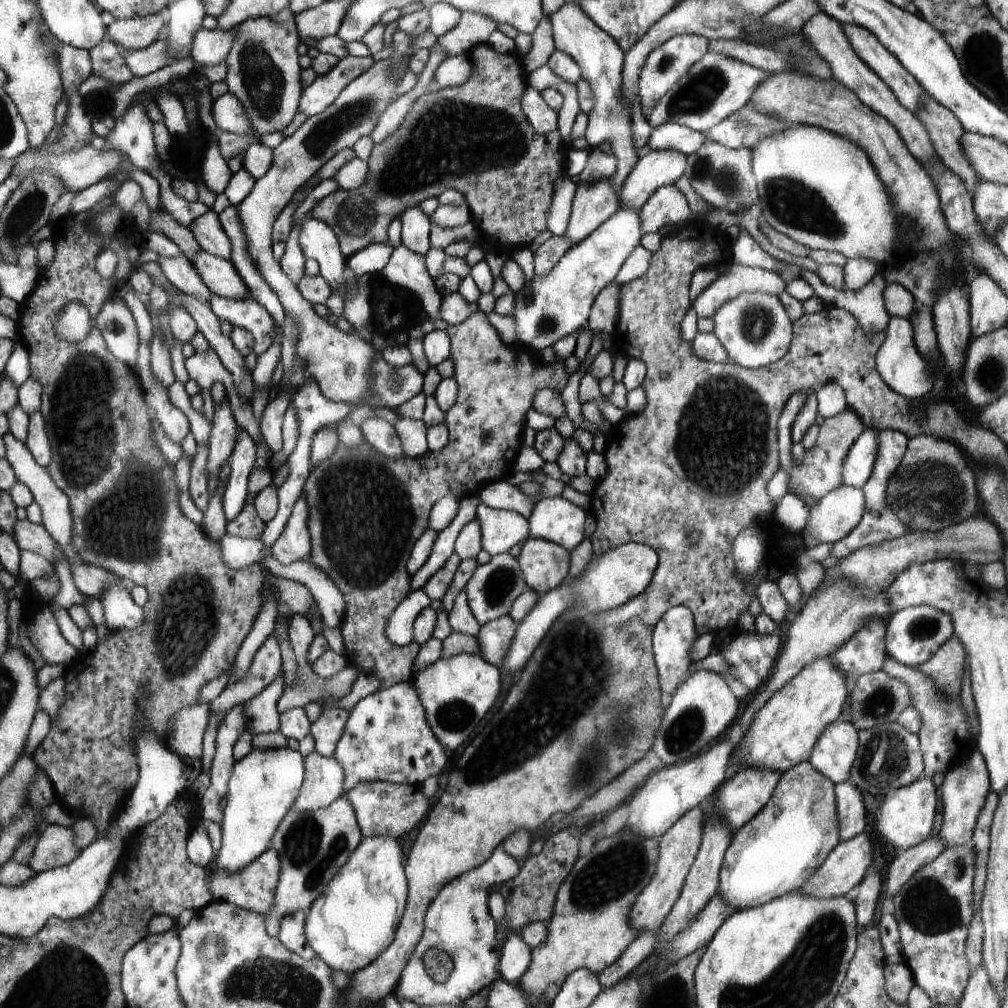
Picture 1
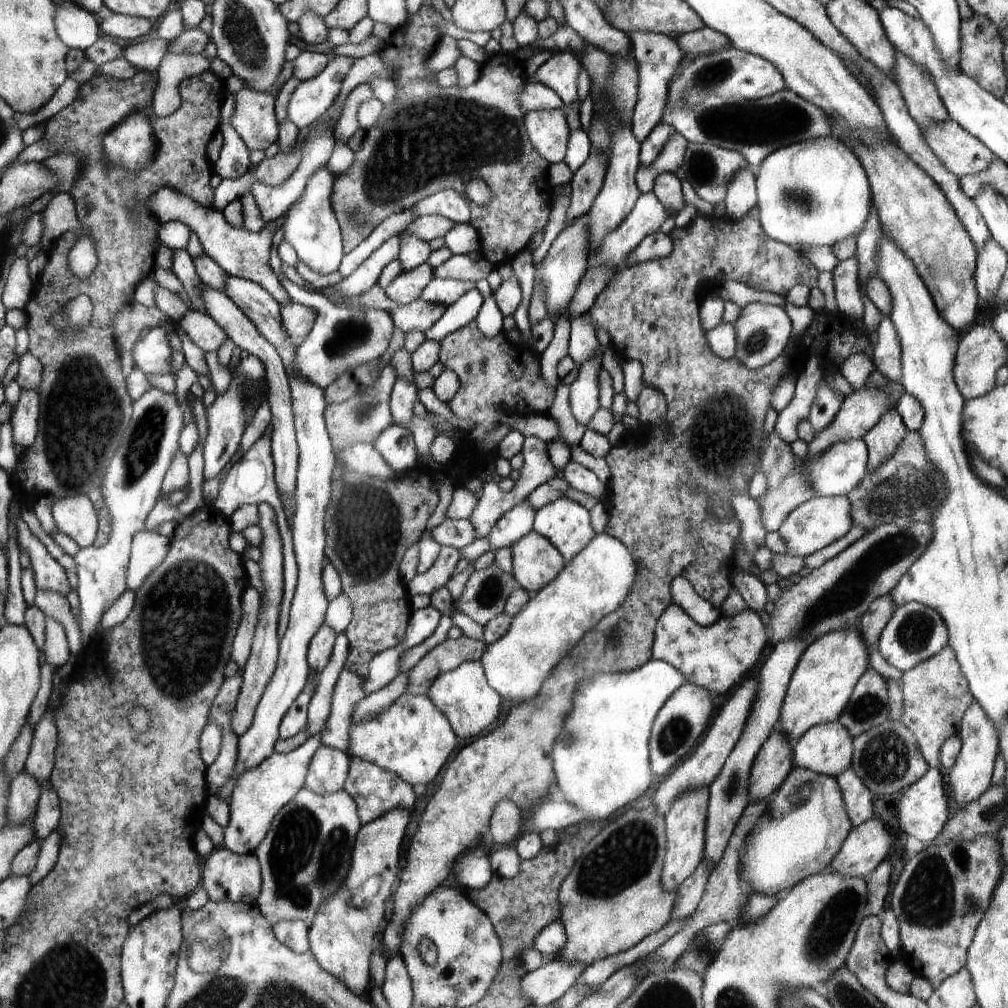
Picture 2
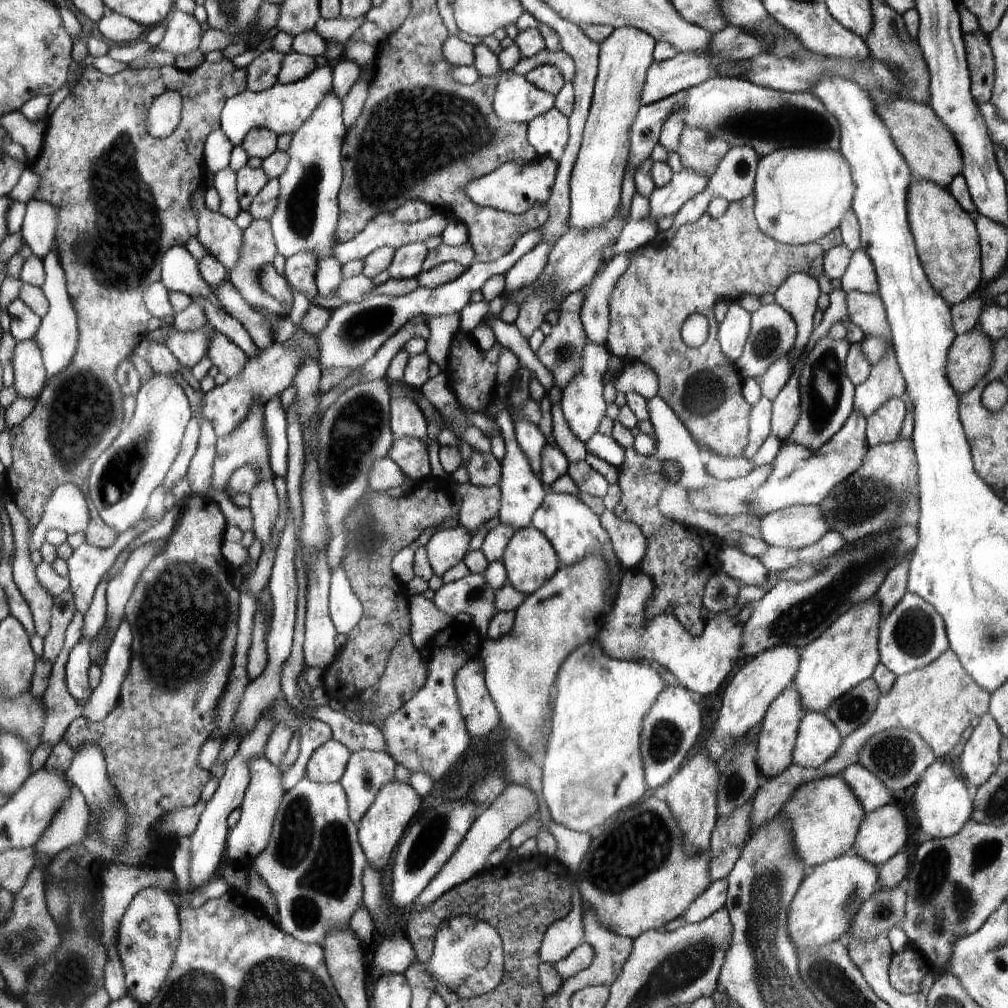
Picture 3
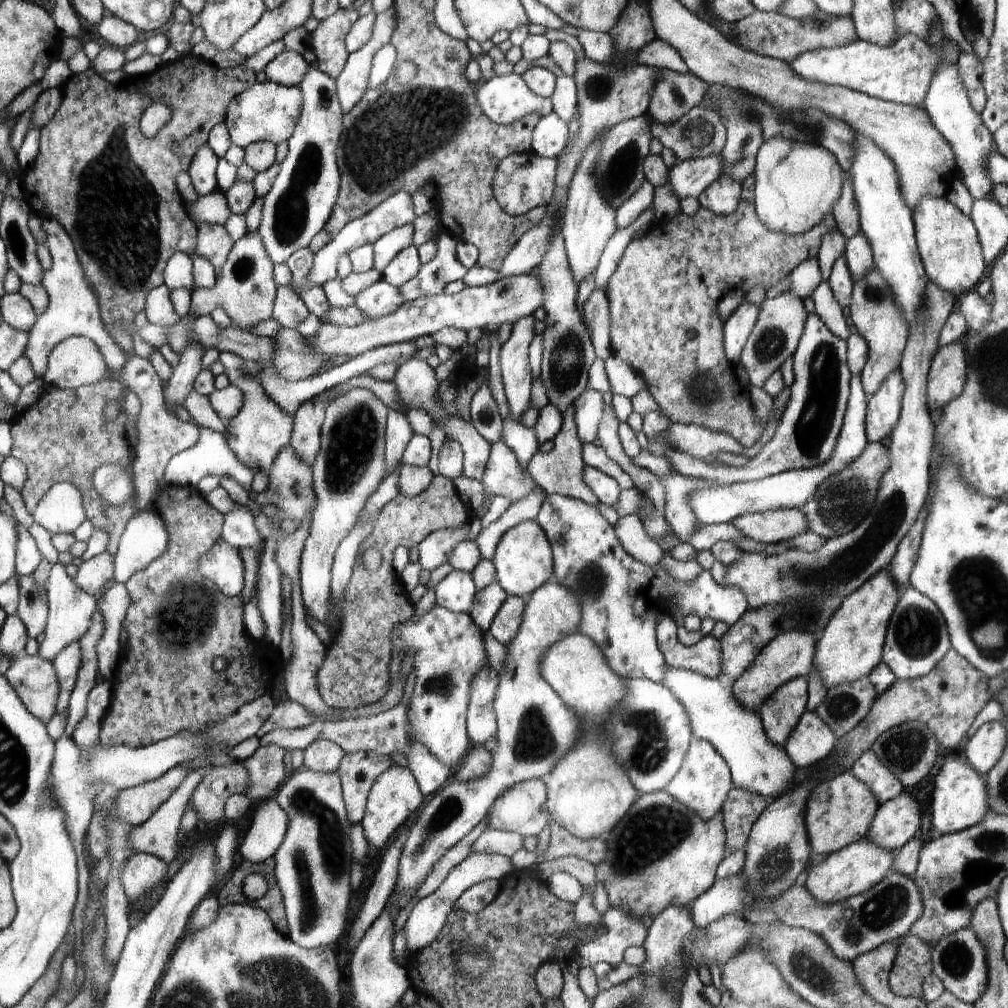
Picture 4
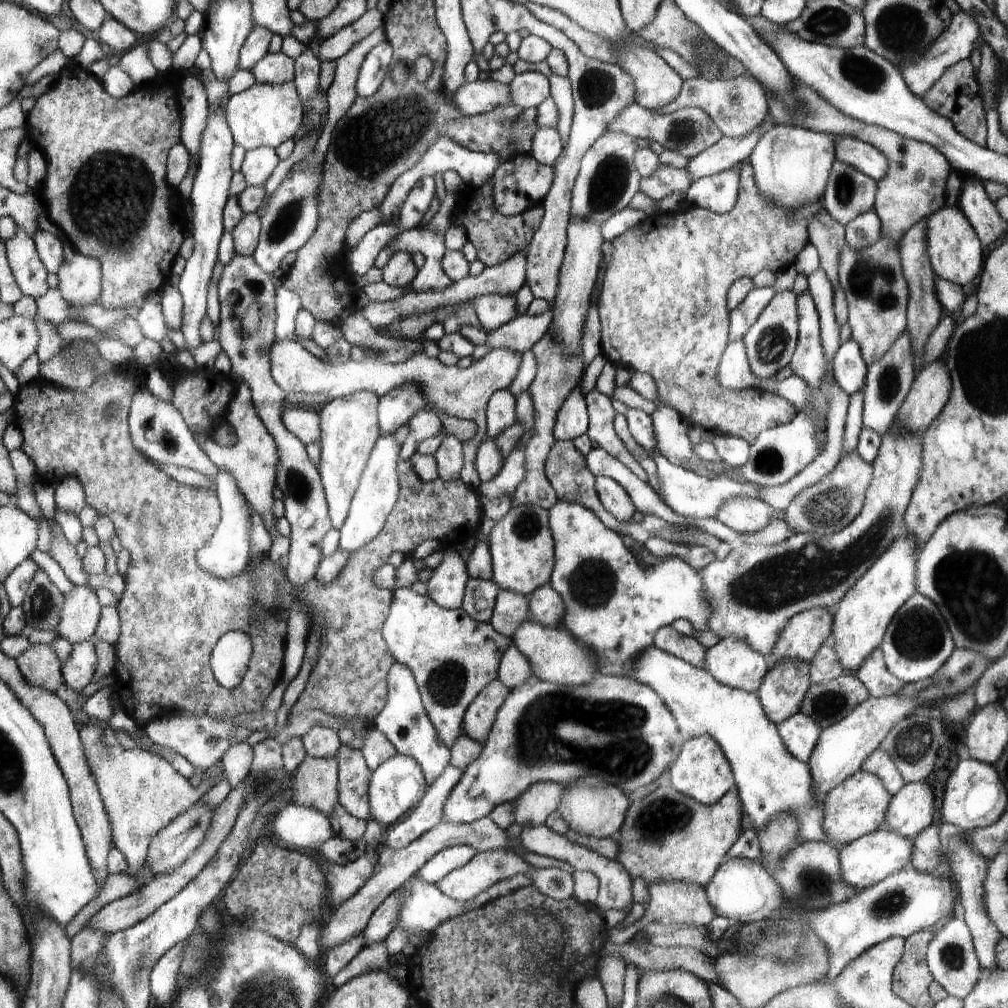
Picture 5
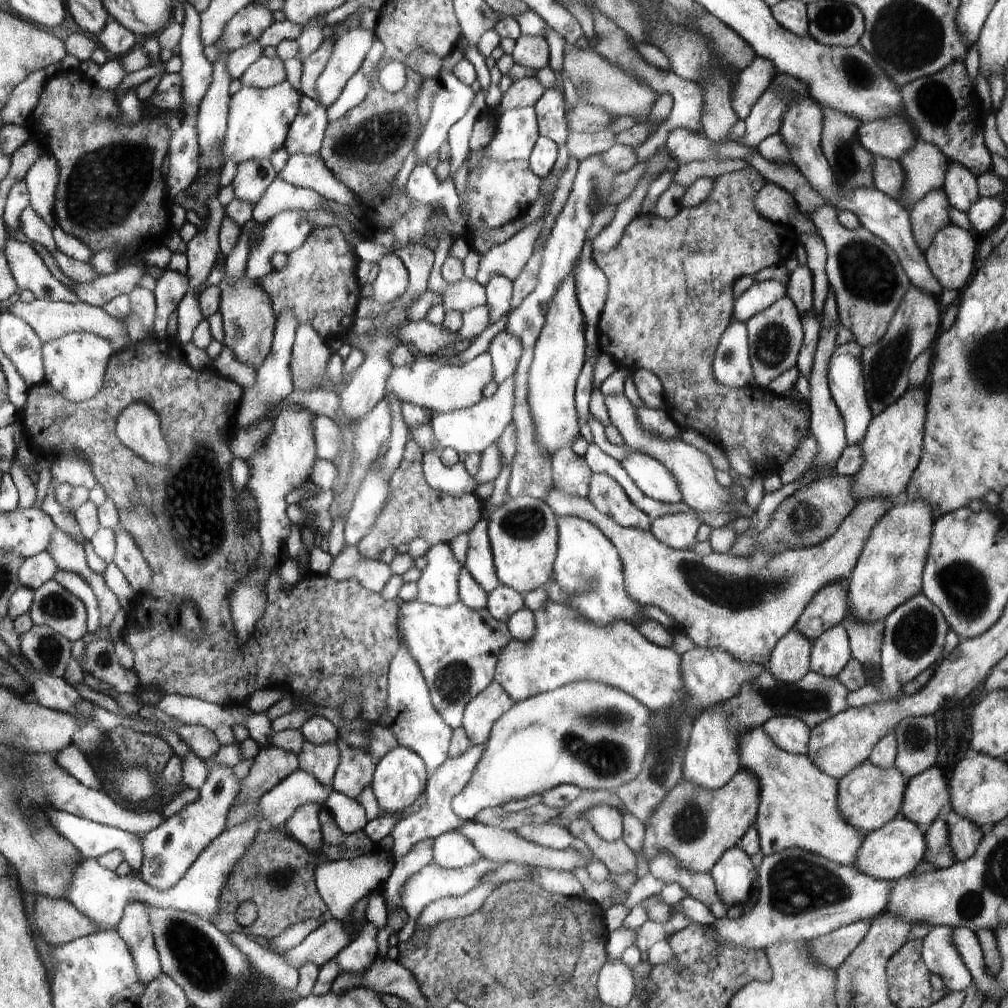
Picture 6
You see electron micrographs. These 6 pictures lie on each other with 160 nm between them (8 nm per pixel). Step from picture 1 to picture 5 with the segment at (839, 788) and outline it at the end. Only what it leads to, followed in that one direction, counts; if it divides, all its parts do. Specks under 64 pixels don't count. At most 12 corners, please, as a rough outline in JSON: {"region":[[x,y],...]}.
{"region":[[880,748],[861,770],[881,779],[891,796],[906,783],[896,763]]}

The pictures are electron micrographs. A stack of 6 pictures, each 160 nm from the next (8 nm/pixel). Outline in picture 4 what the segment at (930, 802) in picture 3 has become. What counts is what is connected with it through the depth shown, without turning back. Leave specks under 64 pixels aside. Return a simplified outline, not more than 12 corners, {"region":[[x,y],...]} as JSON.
{"region":[[960,760],[939,763],[934,834],[984,820],[988,784]]}

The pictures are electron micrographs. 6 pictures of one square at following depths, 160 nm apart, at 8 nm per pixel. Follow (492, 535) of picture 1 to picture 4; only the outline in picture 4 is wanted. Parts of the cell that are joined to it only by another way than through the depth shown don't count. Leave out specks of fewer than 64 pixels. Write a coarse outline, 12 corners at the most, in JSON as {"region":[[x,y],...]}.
{"region":[[503,441],[491,446],[480,482],[491,500],[546,496]]}

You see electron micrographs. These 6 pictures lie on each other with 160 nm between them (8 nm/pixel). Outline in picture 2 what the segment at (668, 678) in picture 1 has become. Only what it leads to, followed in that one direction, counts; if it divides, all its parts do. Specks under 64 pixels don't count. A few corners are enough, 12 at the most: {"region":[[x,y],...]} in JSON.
{"region":[[670,604],[652,658],[718,694],[762,660],[755,610],[703,627]]}

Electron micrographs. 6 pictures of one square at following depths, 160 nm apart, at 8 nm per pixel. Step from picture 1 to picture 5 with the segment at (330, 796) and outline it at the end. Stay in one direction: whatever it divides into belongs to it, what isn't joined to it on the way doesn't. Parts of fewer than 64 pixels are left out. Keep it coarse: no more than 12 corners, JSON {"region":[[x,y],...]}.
{"region":[[312,727],[301,741],[315,759],[335,758],[342,745],[337,731]]}

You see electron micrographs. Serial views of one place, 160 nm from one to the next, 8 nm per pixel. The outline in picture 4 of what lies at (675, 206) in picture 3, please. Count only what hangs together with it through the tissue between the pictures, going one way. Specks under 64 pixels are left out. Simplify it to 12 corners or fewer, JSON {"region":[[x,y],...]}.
{"region":[[721,154],[679,161],[667,184],[696,199],[724,174]]}

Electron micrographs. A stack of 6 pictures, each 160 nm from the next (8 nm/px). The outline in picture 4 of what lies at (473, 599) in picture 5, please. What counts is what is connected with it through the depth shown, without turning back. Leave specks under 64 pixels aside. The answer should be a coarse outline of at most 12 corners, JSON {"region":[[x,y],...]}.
{"region":[[498,582],[477,592],[468,613],[487,632],[507,596]]}

